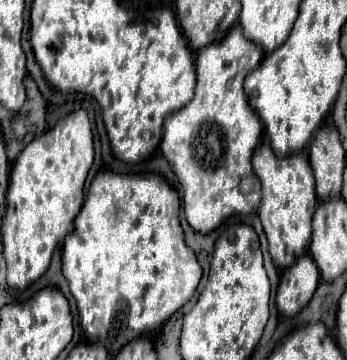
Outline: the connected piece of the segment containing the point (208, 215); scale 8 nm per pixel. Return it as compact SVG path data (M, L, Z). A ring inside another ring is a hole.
M238 23L222 41L198 51L196 57L196 93L194 99L174 111L164 121L162 153L172 165L180 185L184 187L184 215L194 231L208 233L230 215L248 215L260 203L260 191L244 193L240 181L252 171L250 157L262 135L258 113L252 111L242 83L246 73L262 61L262 47L242 35ZM240 57L248 59L248 67L238 67Z

